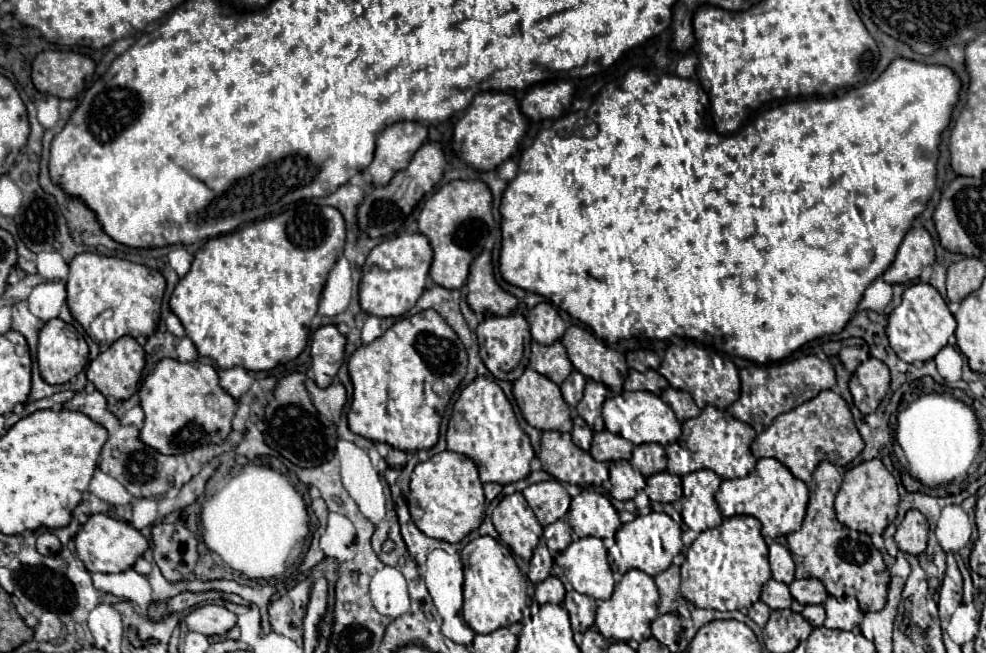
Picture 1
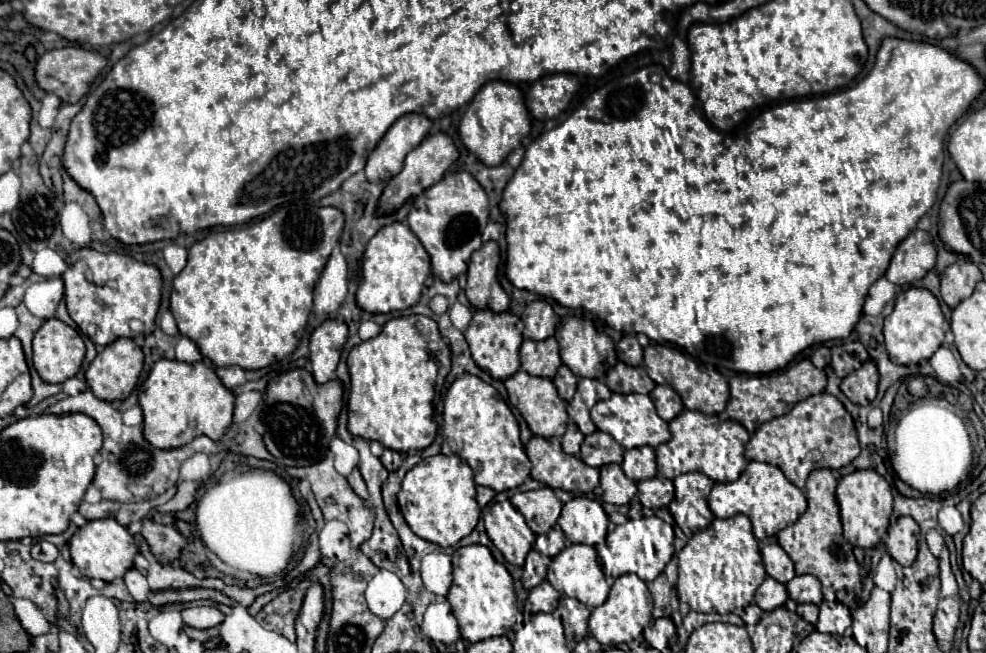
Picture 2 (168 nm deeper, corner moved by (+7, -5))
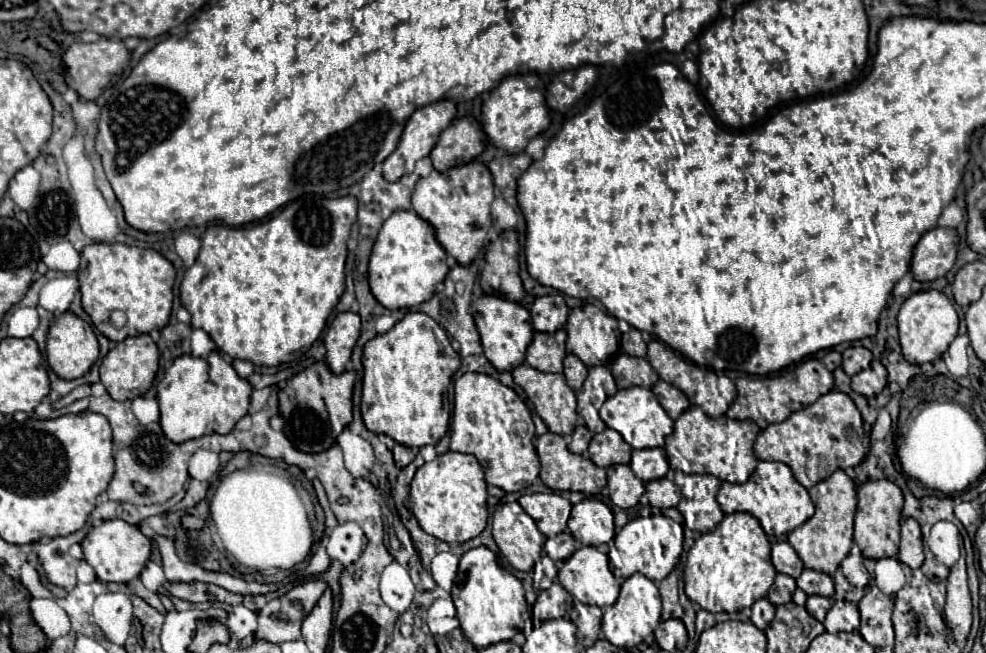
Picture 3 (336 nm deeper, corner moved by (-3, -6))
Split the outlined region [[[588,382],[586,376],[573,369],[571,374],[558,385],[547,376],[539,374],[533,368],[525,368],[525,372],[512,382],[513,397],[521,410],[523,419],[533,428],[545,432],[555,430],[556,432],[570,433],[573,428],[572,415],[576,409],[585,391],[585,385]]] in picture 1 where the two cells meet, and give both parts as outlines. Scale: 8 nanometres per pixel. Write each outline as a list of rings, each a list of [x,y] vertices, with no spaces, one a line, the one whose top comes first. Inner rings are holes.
[[[529,367],[525,368],[525,372],[512,384],[513,397],[521,410],[523,419],[528,424],[542,432],[555,430],[556,432],[570,433],[573,428],[572,415],[574,411],[563,399],[560,385]]]
[[[573,369],[571,374],[560,384],[561,395],[565,402],[569,404],[569,407],[572,407],[573,411],[575,411],[576,405],[583,398],[587,382],[586,376],[583,376],[578,370]]]

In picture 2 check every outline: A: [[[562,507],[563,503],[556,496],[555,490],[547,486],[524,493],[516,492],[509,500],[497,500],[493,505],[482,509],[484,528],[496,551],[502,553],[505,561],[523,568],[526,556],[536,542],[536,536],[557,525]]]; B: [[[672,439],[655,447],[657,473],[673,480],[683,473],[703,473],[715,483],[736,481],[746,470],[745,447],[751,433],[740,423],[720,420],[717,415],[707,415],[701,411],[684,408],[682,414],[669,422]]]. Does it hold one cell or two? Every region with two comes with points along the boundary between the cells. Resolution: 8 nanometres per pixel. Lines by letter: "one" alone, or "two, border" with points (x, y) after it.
A: two, border (509, 500), (522, 514), (527, 526), (536, 535)
B: one

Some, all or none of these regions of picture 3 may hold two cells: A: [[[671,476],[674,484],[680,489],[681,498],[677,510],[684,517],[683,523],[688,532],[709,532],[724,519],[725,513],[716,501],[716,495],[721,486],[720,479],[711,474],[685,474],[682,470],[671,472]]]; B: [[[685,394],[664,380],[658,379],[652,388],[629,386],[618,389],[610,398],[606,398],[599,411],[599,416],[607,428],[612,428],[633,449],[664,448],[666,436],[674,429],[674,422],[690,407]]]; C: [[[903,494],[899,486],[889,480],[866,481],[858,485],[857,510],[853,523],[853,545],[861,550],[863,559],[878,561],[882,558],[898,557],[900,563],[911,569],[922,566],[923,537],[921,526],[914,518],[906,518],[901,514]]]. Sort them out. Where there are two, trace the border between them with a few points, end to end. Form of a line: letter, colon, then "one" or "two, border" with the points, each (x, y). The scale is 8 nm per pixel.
A: one
B: two, border (651, 388), (651, 392), (658, 403), (675, 420)
C: two, border (903, 517), (899, 523), (897, 556)

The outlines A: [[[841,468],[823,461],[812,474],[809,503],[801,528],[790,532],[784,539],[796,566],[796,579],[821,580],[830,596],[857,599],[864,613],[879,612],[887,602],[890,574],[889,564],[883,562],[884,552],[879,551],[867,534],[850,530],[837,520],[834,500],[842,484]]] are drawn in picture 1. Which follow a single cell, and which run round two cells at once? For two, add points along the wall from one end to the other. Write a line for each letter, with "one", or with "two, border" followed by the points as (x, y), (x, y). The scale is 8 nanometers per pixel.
A: one

